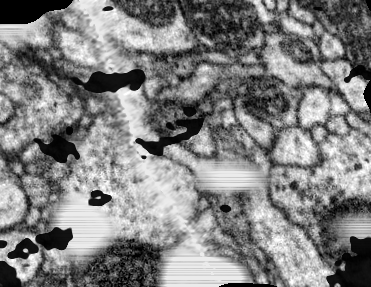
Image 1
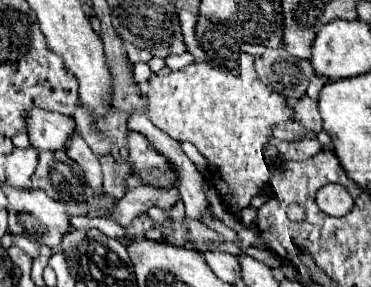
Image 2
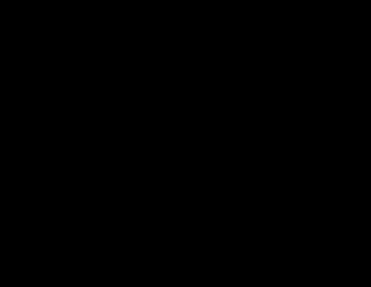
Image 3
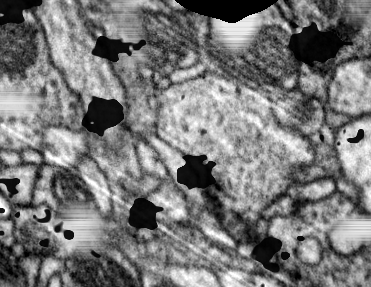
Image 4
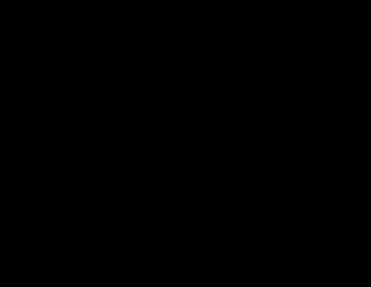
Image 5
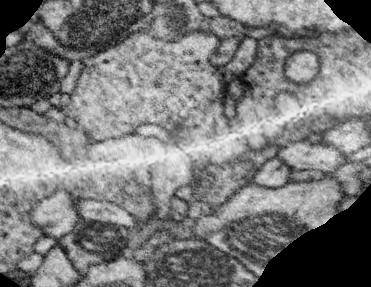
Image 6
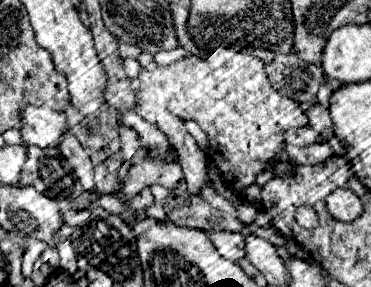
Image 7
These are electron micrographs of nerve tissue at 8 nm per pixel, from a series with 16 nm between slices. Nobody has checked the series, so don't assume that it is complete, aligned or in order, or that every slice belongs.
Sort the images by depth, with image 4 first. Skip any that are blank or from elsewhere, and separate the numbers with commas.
4, 6, 7, 2, 1

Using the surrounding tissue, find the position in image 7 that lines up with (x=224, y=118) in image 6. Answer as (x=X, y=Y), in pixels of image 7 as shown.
(x=254, y=178)

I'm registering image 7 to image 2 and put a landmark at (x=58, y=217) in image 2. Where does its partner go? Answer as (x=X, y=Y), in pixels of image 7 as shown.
(x=48, y=212)

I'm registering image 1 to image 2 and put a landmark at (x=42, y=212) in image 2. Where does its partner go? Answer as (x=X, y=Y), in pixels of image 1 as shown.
(x=286, y=63)

